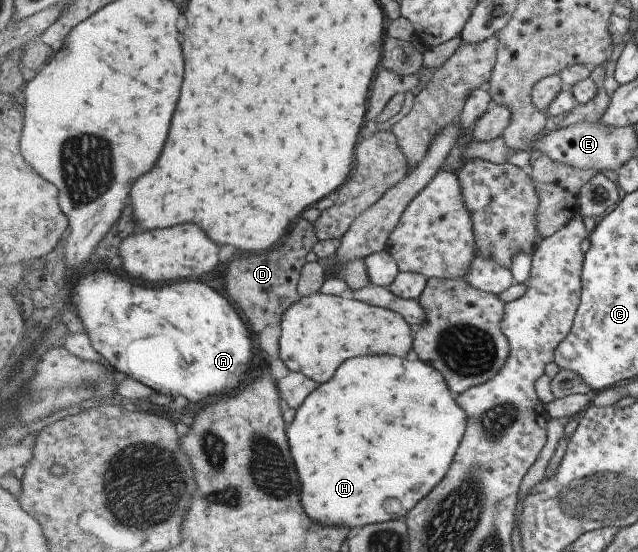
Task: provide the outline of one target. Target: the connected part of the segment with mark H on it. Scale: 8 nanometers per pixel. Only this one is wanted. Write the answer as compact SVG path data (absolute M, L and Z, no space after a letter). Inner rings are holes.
M365 355L363 358L349 360L349 364L345 364L345 368L338 370L328 383L320 385L317 392L313 391L308 396L304 404L296 410L293 422L287 425L288 441L293 448L293 458L297 462L298 473L301 474L301 486L303 486L301 498L305 512L320 525L329 528L347 527L353 532L357 532L367 525L392 521L395 517L405 518L445 478L445 474L448 474L449 468L456 460L456 454L468 427L467 413L457 404L456 396L449 388L443 373L415 355L411 355L409 358L399 358L397 355ZM391 498L397 500L397 502L393 502L395 508L399 508L397 504L401 504L401 510L396 515L387 510L391 504L389 502Z

